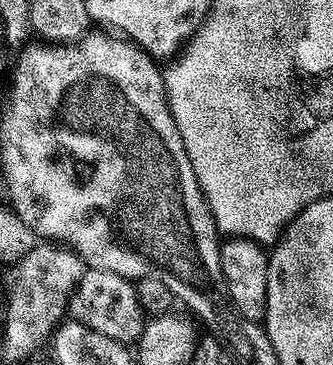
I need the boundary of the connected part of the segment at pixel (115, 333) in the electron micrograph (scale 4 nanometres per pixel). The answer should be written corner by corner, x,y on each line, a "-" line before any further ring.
86,270
85,276
69,298
68,314
76,322
95,329
95,333
103,333
103,337
111,337
111,341
126,345
136,344
142,333
143,312
139,305
137,288
119,273

